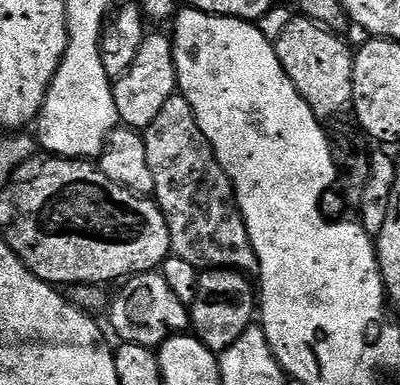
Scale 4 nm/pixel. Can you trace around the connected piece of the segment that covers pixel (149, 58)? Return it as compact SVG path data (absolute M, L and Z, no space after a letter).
M149 31L144 37L142 46L138 46L138 58L134 58L134 66L126 70L112 85L116 115L121 125L143 130L158 118L162 106L177 95L176 67L174 66L174 50L172 37L160 32Z

